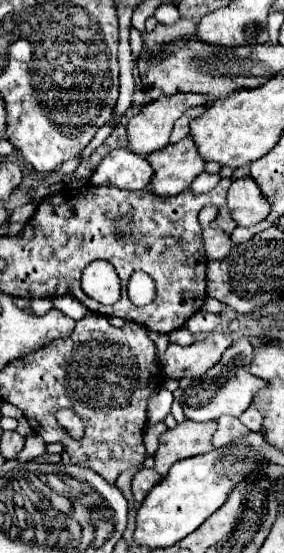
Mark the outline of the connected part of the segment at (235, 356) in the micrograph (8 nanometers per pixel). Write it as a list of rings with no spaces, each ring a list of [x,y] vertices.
[[[238,338],[224,352],[224,358],[220,358],[220,362],[212,370],[208,370],[208,380],[182,378],[180,388],[174,392],[174,398],[182,404],[186,418],[190,418],[194,422],[206,422],[206,420],[216,420],[224,414],[240,416],[244,410],[248,410],[254,402],[256,392],[260,392],[262,388],[268,388],[268,382],[264,382],[262,378],[256,378],[254,374],[248,372],[252,354],[254,354],[254,350],[252,350],[248,338]]]

